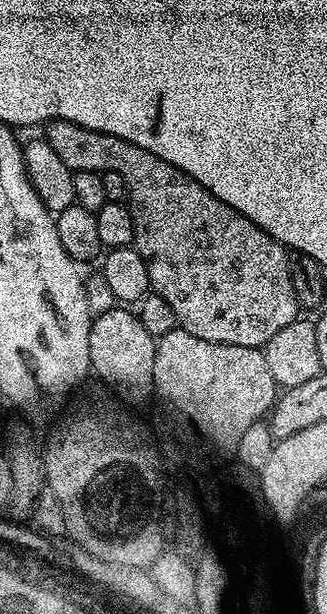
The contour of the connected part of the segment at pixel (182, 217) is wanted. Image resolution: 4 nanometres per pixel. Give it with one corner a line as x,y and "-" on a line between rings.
54,119
44,128
43,135
59,153
63,165
71,170
114,171
123,177
127,206
135,225
132,246
147,265
150,288
175,309
180,330
195,333
203,341
261,349
283,325
291,325
298,318
291,255
285,244
272,239
243,213
231,209
231,205
219,201
183,169
163,161
163,157
155,157
155,153
147,153
139,145
131,145
131,141
123,141
123,137
111,137
71,121

